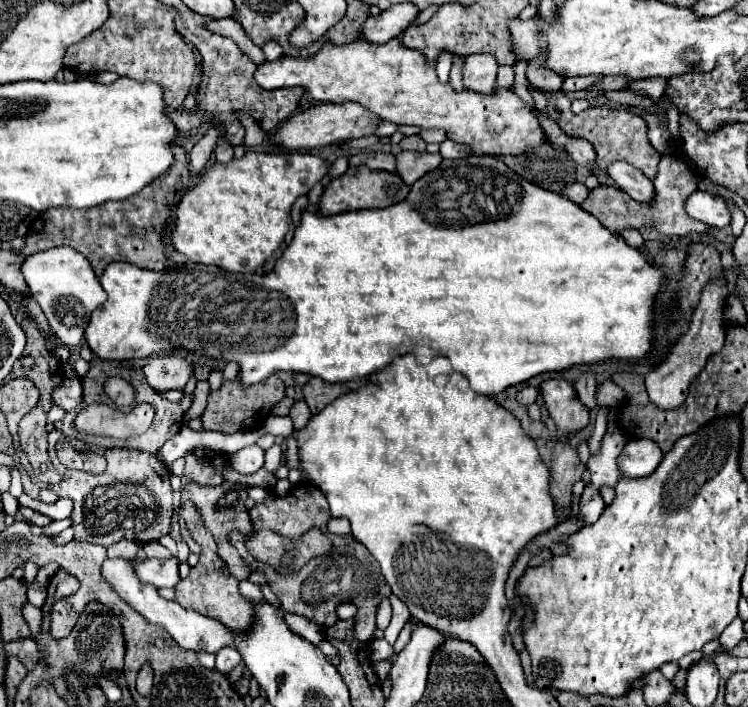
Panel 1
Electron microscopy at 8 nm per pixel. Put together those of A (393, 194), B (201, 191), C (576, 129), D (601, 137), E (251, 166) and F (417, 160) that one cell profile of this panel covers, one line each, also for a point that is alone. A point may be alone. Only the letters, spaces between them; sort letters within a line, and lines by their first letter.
A
B E
C D
F

